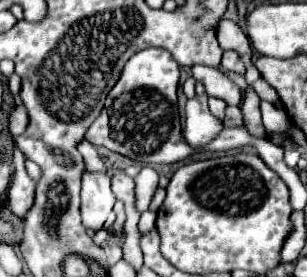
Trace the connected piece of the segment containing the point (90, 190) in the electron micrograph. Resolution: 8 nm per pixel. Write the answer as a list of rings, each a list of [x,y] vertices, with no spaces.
[[[83,174],[81,188],[81,218],[83,226],[97,232],[103,228],[115,204],[115,196],[111,192],[109,174]]]

